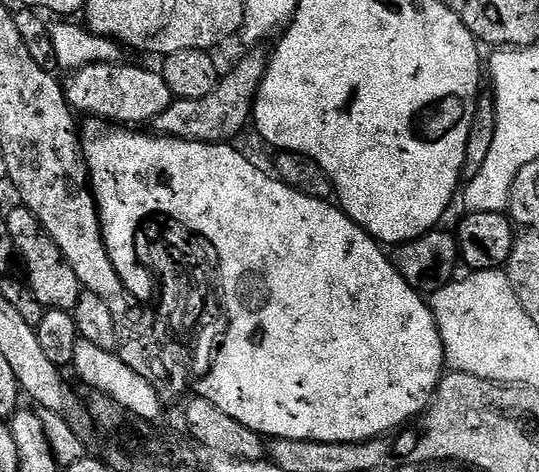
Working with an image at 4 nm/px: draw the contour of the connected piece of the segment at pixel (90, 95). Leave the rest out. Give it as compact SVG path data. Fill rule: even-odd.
M126 63L89 64L69 73L70 81L65 81L64 87L71 109L78 114L83 112L83 117L109 120L119 126L146 126L164 114L172 97L161 71Z

